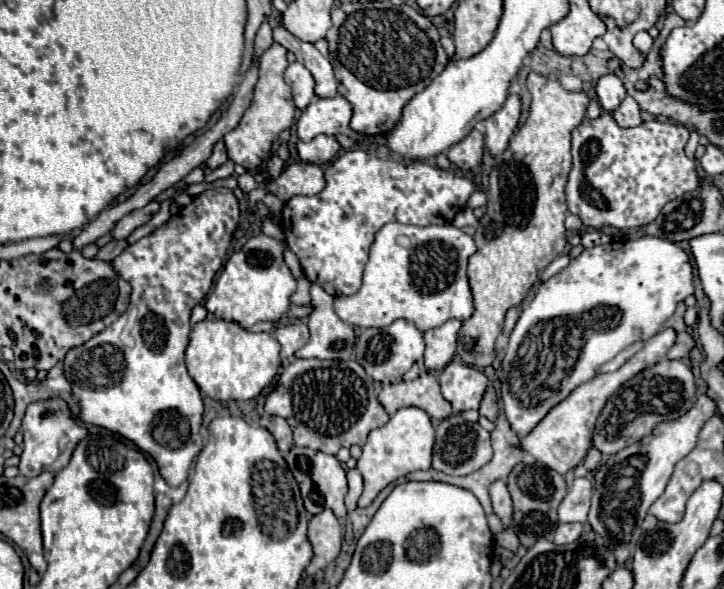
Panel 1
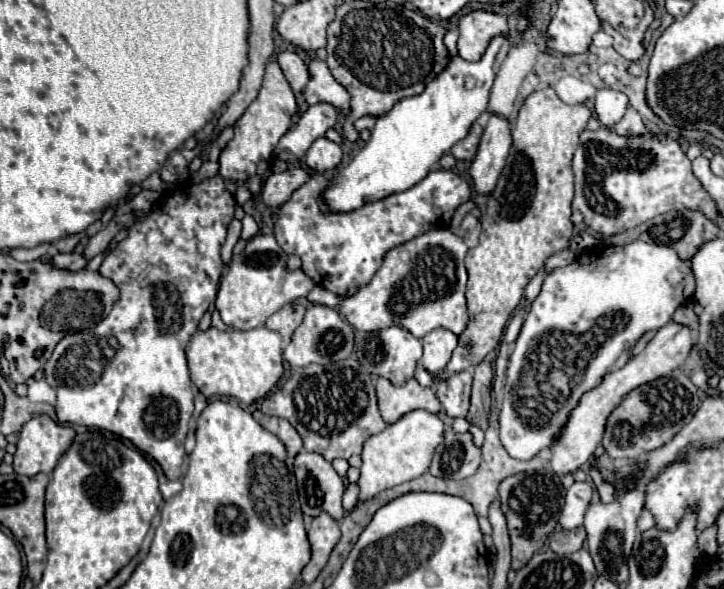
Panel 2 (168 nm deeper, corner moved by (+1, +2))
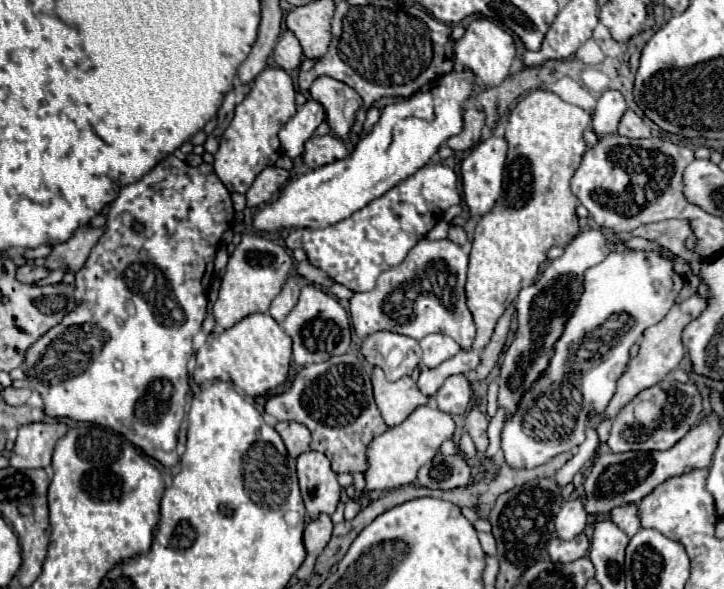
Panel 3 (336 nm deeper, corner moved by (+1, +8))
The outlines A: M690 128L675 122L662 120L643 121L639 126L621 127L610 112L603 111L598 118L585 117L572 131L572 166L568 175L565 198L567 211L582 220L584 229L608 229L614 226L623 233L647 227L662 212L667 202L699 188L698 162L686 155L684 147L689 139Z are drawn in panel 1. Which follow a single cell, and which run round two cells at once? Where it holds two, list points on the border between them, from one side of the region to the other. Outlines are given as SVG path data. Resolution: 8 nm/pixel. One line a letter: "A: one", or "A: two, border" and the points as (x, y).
A: one

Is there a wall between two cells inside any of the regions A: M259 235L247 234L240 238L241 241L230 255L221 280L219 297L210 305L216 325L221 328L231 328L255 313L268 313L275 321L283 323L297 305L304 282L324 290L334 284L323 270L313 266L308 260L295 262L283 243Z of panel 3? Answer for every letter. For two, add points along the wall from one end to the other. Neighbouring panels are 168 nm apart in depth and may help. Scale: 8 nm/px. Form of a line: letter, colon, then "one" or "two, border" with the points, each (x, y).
A: two, border (303, 282), (298, 276), (292, 274), (284, 282), (279, 293), (270, 302), (268, 312)

